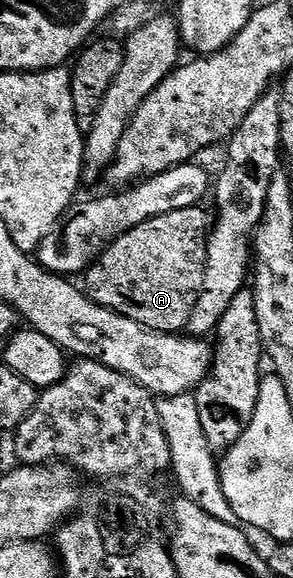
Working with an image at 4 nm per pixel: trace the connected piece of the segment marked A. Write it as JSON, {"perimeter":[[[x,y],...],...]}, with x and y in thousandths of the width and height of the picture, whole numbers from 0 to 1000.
{"perimeter":[[[683,356],[635,363],[580,363],[580,370],[512,377],[457,391],[430,405],[416,405],[399,415],[386,415],[328,445],[328,455],[283,472],[283,503],[348,531],[416,543],[491,567],[529,574],[625,576],[648,557],[648,543],[676,522],[676,509],[689,502],[689,481],[703,467],[717,374],[713,369],[706,374],[696,363]]]}

